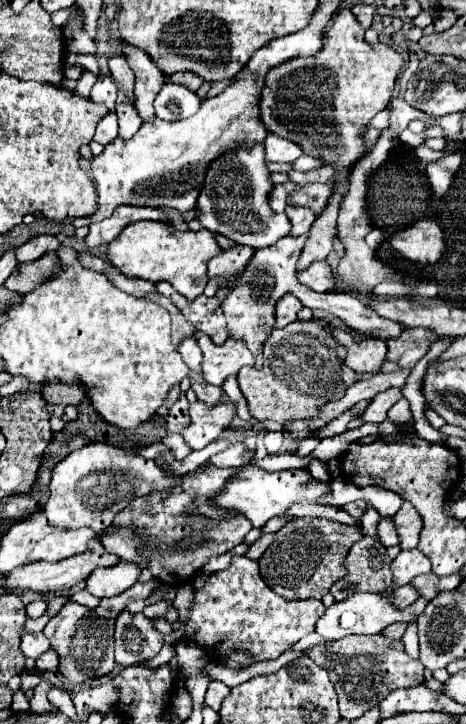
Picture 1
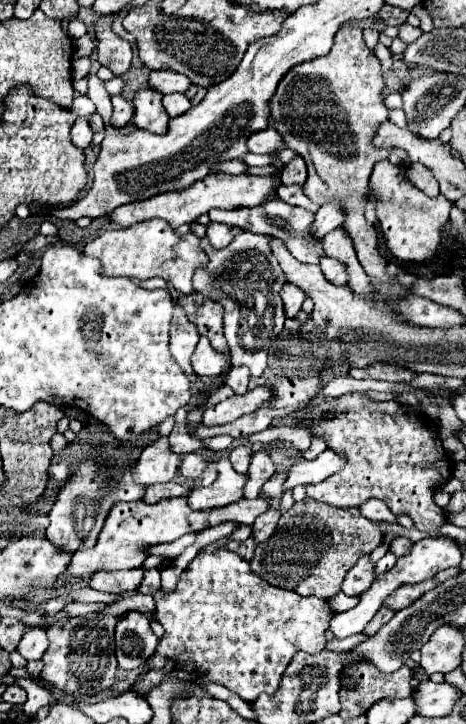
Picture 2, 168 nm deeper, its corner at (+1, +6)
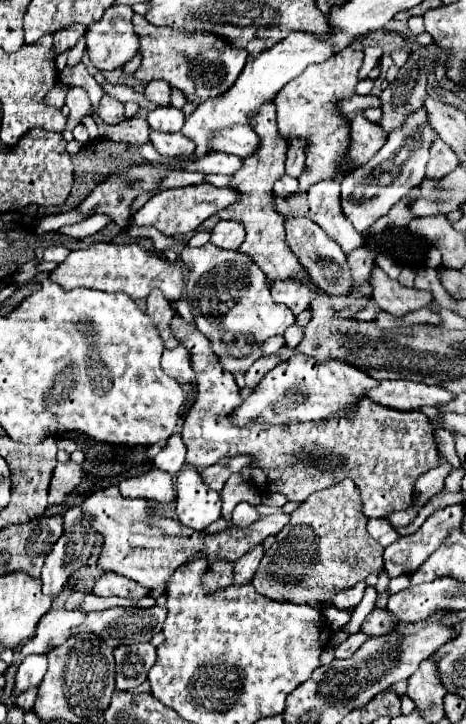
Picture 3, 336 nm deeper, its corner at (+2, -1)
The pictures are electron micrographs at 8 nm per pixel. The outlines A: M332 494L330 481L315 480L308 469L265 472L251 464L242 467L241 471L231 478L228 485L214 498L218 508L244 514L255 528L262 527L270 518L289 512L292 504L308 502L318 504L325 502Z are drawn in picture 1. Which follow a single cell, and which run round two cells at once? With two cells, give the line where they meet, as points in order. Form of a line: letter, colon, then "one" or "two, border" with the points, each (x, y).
A: one

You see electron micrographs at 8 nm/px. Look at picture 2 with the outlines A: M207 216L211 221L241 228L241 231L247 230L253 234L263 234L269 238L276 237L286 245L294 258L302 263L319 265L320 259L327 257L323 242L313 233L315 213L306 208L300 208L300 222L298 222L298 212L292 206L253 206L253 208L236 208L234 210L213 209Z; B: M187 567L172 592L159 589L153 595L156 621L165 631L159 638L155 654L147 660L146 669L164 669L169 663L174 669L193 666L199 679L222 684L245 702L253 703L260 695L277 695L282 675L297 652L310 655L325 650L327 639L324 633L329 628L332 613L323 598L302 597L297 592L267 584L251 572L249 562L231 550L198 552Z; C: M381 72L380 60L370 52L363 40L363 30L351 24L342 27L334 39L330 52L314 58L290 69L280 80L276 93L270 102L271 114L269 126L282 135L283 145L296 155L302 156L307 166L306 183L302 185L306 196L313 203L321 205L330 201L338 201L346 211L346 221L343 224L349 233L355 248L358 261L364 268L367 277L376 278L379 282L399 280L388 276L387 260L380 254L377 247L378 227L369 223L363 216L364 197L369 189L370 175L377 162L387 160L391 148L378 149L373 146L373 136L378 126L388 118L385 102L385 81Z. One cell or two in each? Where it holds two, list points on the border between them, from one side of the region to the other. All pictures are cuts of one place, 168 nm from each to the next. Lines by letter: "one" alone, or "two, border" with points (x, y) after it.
A: one
B: one
C: one

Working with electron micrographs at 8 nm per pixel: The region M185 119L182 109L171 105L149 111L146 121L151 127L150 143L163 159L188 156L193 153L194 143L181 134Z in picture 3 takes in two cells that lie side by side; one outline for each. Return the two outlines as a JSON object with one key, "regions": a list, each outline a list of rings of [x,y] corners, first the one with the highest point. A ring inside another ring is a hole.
{"regions":[[[[169,105],[149,111],[146,121],[154,130],[175,133],[181,132],[185,119],[182,109]]],[[[152,128],[150,130],[150,143],[165,160],[191,155],[195,149],[194,143],[185,138],[181,132],[163,132]]]]}

